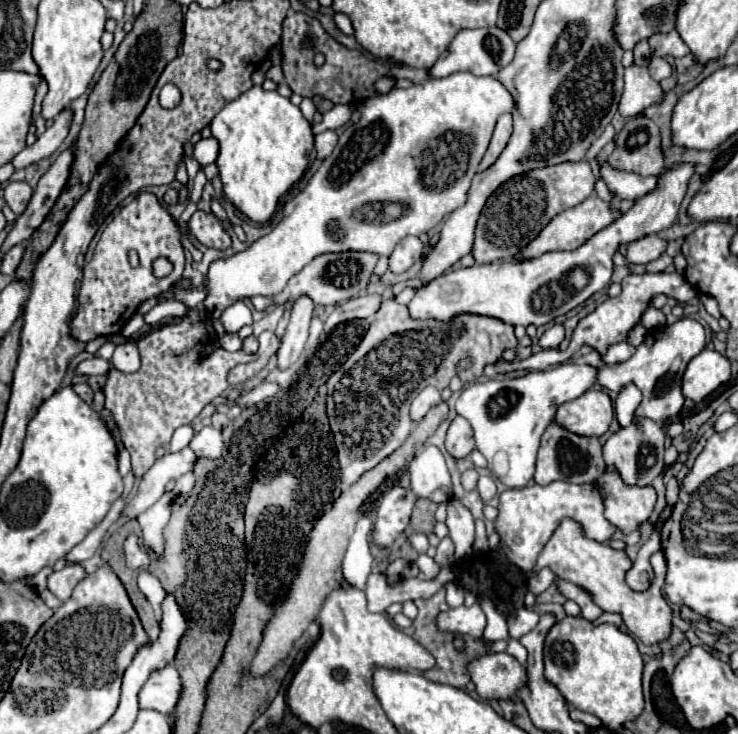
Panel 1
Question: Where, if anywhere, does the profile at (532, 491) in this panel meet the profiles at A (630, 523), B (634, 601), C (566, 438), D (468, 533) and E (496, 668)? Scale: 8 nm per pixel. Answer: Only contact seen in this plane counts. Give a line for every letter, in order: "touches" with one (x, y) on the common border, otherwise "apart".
A: touches (604, 508)
B: touches (556, 528)
C: touches (565, 481)
D: apart
E: apart

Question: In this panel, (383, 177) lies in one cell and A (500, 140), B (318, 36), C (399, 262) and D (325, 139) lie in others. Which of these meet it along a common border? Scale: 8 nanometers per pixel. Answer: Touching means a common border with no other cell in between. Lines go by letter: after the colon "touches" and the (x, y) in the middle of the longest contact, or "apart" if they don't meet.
A: touches (490, 138)
B: touches (366, 98)
C: touches (400, 240)
D: touches (332, 149)

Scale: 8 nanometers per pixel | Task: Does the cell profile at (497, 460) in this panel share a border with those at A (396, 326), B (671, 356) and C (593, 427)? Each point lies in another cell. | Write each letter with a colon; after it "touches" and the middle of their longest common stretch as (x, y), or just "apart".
A: touches (472, 381)
B: touches (596, 375)
C: touches (570, 400)

